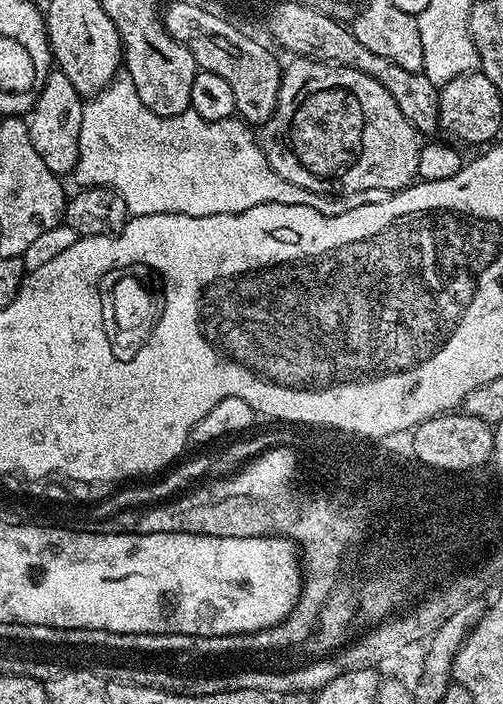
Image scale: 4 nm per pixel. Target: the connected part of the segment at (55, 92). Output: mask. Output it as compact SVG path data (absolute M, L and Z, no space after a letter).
M53 70L44 79L38 98L34 102L31 112L27 113L30 142L34 142L34 150L38 150L42 162L46 162L46 166L55 176L64 178L67 177L67 172L69 175L76 171L78 134L82 134L84 106L85 101L80 92L74 90L70 78L66 78L66 74L62 74L58 70Z

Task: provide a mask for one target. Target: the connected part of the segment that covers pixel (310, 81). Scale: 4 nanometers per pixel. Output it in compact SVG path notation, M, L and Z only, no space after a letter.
M292 58L287 61L280 77L280 89L278 90L278 102L272 116L262 125L262 147L266 158L270 162L272 169L286 182L294 182L294 186L302 186L305 193L311 192L372 192L377 188L377 193L391 194L401 188L408 187L417 179L418 154L420 153L421 137L418 135L415 126L398 110L398 102L390 98L390 90L382 86L370 74L362 74L353 68L343 68L340 64L324 64L320 60L305 60L303 58Z

